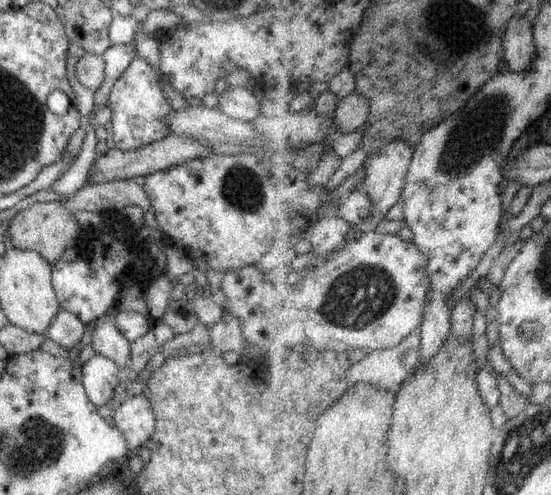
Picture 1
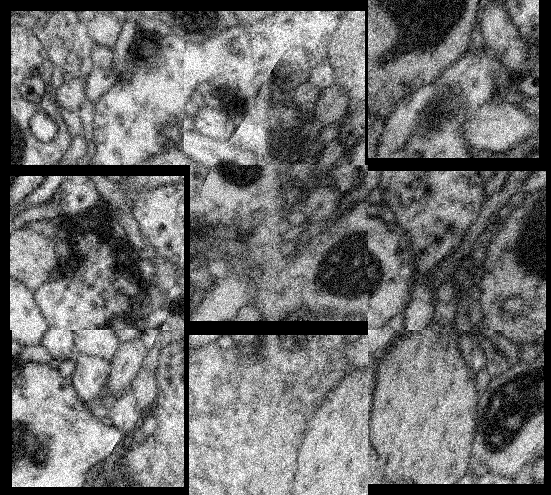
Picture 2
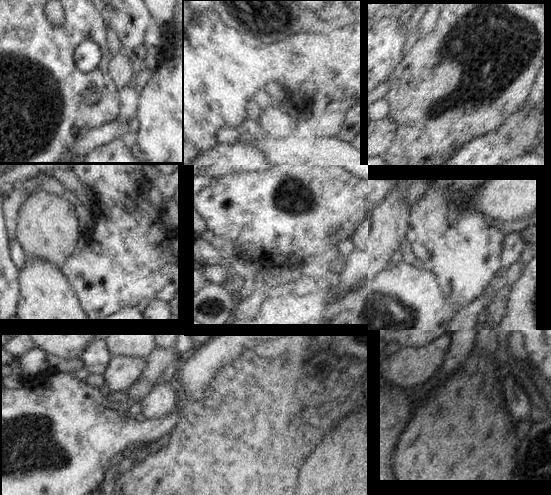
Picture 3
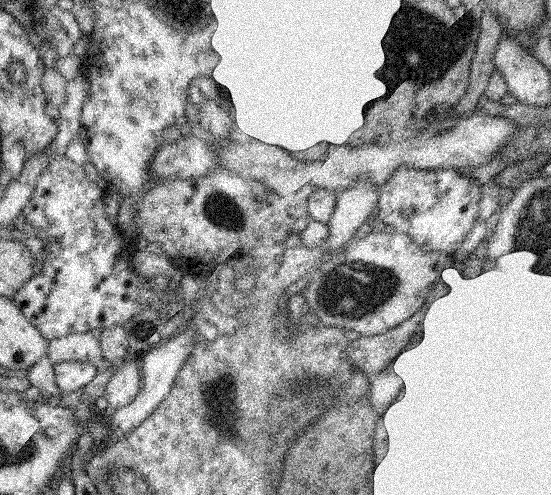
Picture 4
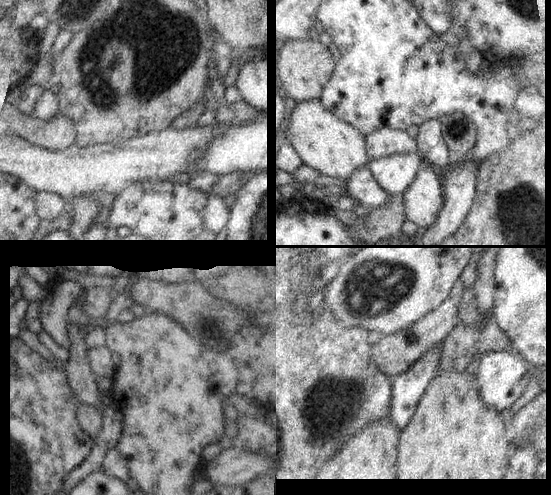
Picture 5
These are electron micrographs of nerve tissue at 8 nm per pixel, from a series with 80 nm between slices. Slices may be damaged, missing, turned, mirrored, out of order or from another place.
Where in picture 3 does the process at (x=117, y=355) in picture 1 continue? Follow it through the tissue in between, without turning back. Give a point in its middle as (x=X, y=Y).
(x=134, y=340)

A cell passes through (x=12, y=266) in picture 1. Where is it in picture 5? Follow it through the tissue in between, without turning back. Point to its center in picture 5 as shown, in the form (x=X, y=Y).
(x=335, y=149)

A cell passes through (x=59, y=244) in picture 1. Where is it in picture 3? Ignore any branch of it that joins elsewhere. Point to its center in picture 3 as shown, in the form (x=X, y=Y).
(x=47, y=227)

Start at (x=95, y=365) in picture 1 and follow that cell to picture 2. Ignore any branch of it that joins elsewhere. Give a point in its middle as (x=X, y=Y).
(x=91, y=374)

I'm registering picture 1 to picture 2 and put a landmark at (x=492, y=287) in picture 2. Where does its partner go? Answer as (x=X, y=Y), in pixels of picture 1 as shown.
(x=507, y=310)

